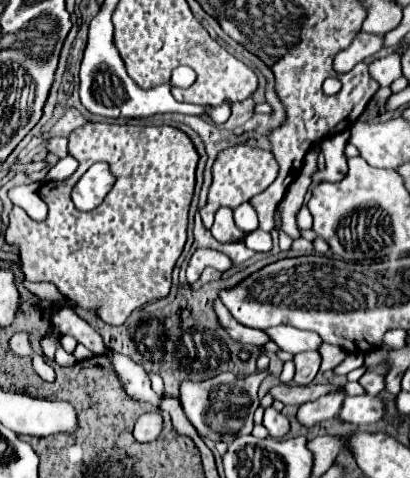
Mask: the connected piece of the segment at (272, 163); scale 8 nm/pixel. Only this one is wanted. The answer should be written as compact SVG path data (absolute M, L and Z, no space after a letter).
M237 145L237 147L229 147L225 151L219 153L215 165L213 165L213 185L209 189L209 199L205 209L199 209L203 225L209 229L213 223L213 215L219 207L239 207L241 203L249 201L253 195L265 191L277 177L279 167L275 157L269 151L261 151L261 149L253 149L247 145Z

